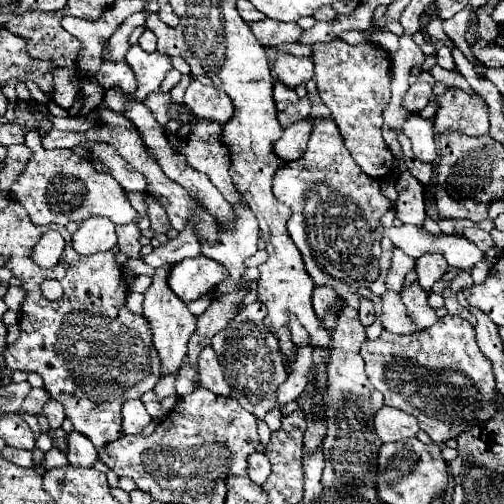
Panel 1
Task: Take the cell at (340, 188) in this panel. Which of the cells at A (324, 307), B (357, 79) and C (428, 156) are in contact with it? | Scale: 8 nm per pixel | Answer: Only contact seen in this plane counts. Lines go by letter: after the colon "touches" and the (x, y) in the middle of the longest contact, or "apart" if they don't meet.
A: touches (332, 288)
B: touches (350, 152)
C: apart

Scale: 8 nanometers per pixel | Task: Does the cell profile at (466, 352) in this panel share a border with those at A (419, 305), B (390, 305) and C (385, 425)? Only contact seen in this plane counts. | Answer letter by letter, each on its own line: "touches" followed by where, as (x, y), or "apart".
A: touches (431, 324)
B: touches (402, 334)
C: touches (404, 412)

